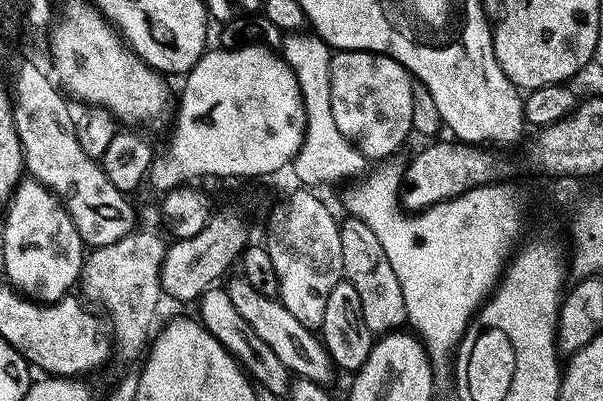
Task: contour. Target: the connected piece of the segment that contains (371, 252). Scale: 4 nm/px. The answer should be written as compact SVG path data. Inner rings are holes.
M346 218L341 221L342 241L344 242L345 279L360 294L360 306L364 306L364 322L375 337L389 336L395 330L407 327L404 290L400 278L392 270L380 241L373 234L371 227L356 219Z

